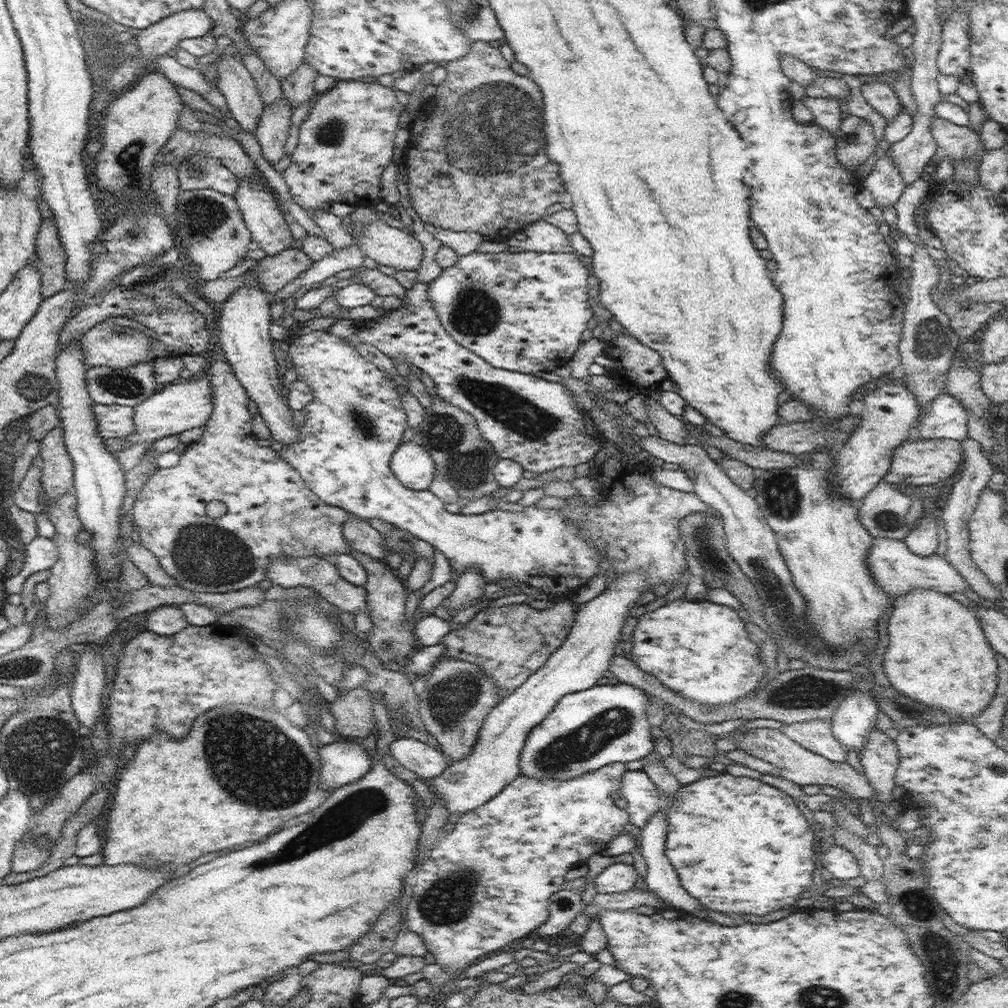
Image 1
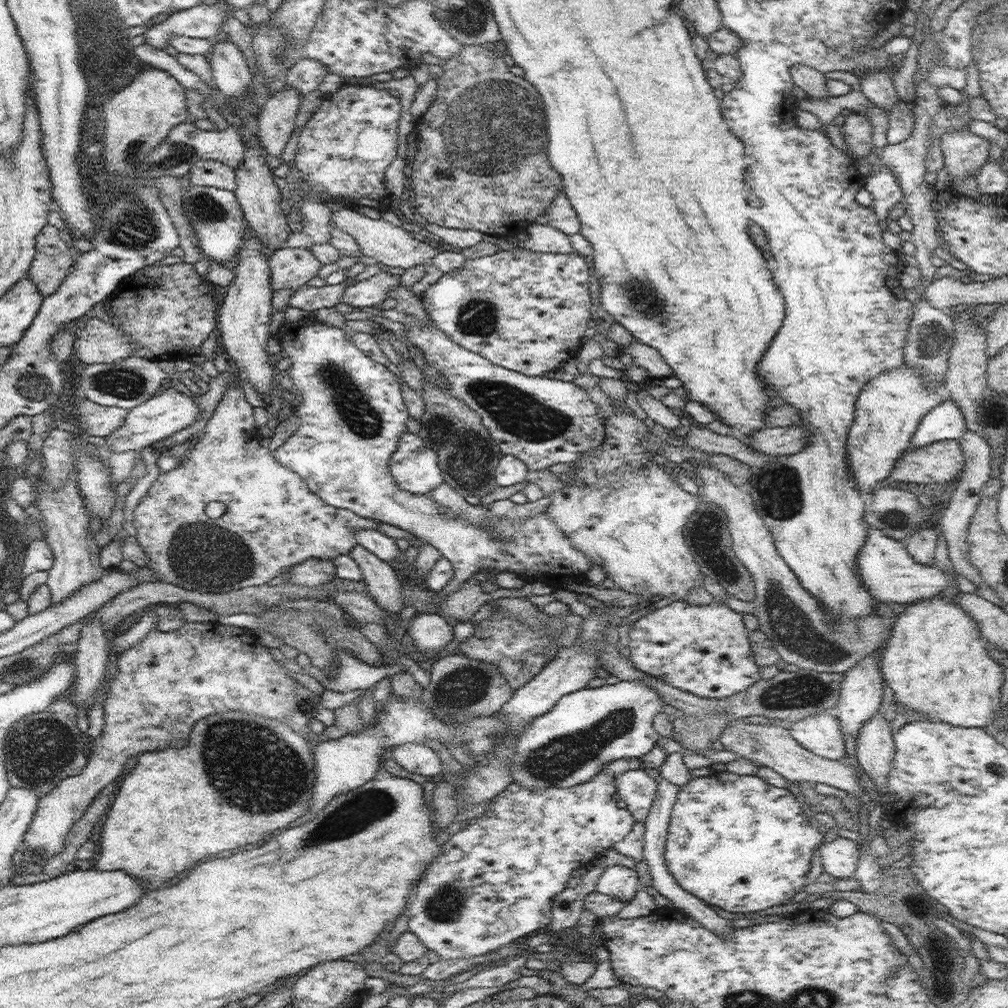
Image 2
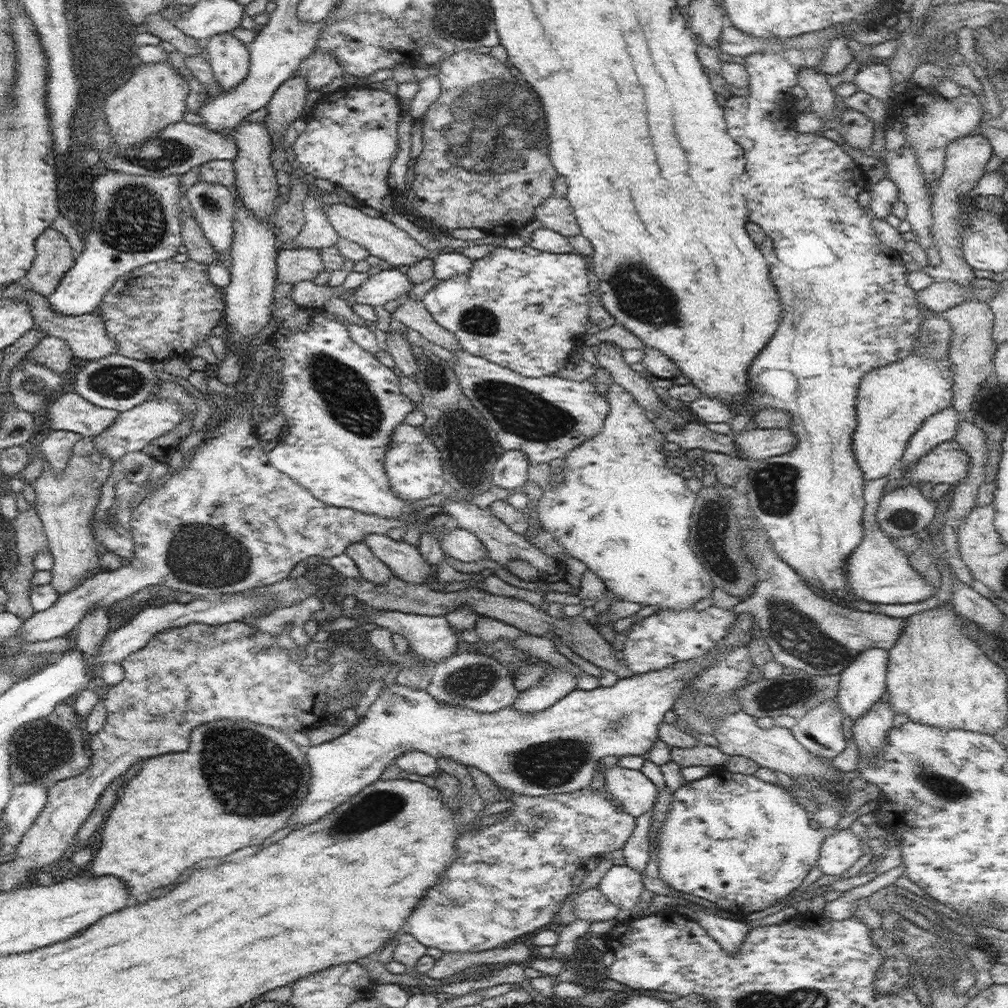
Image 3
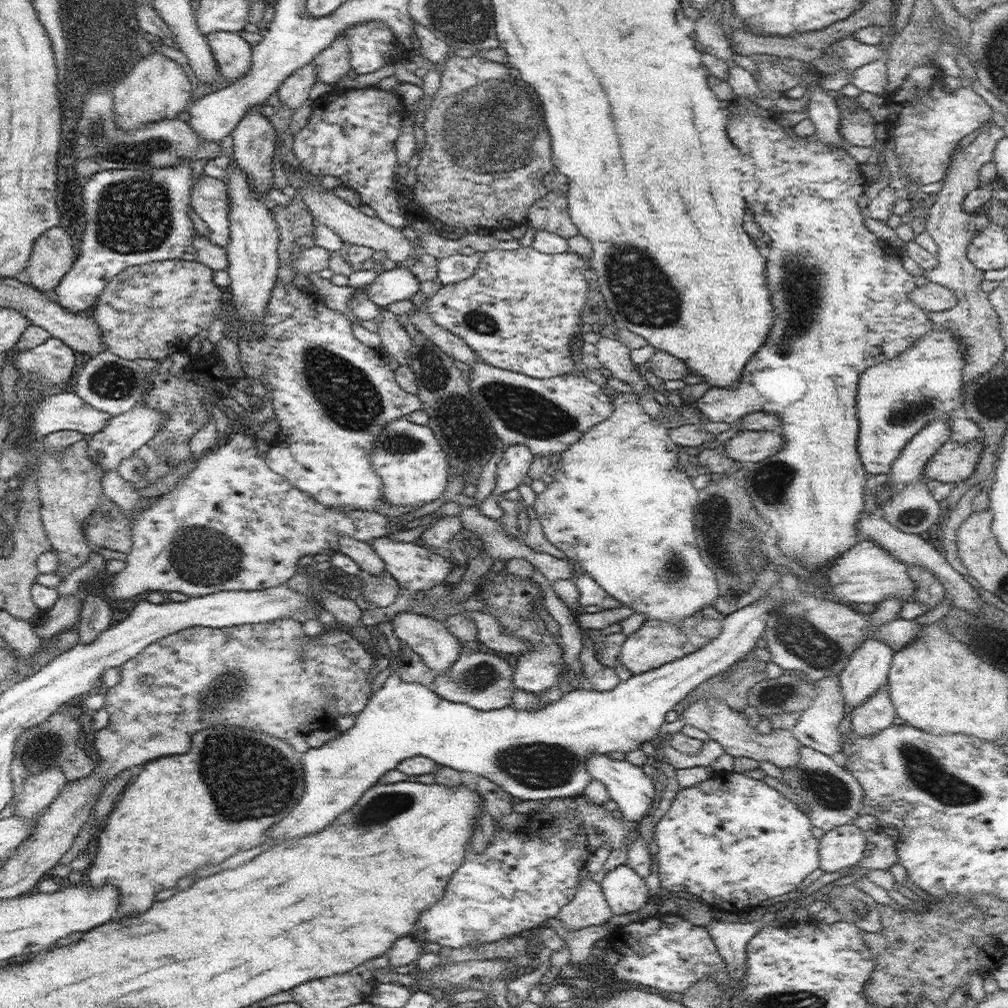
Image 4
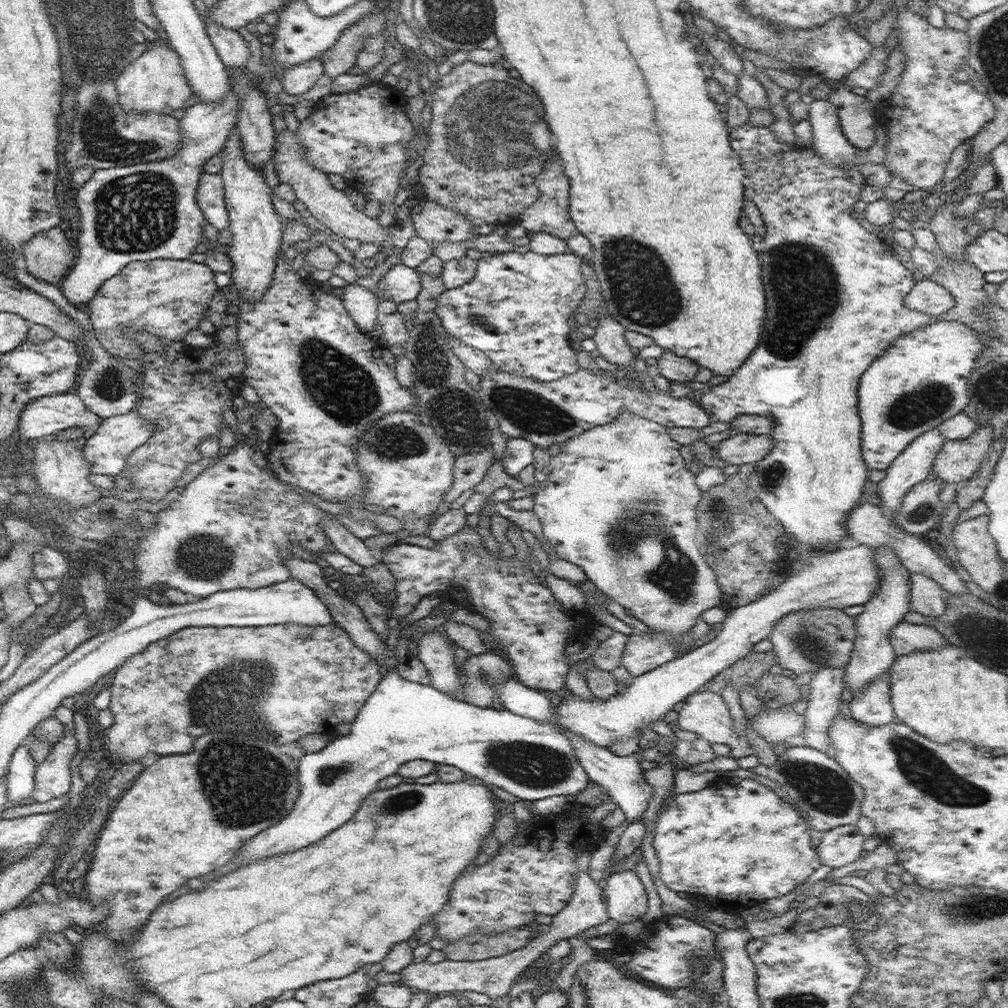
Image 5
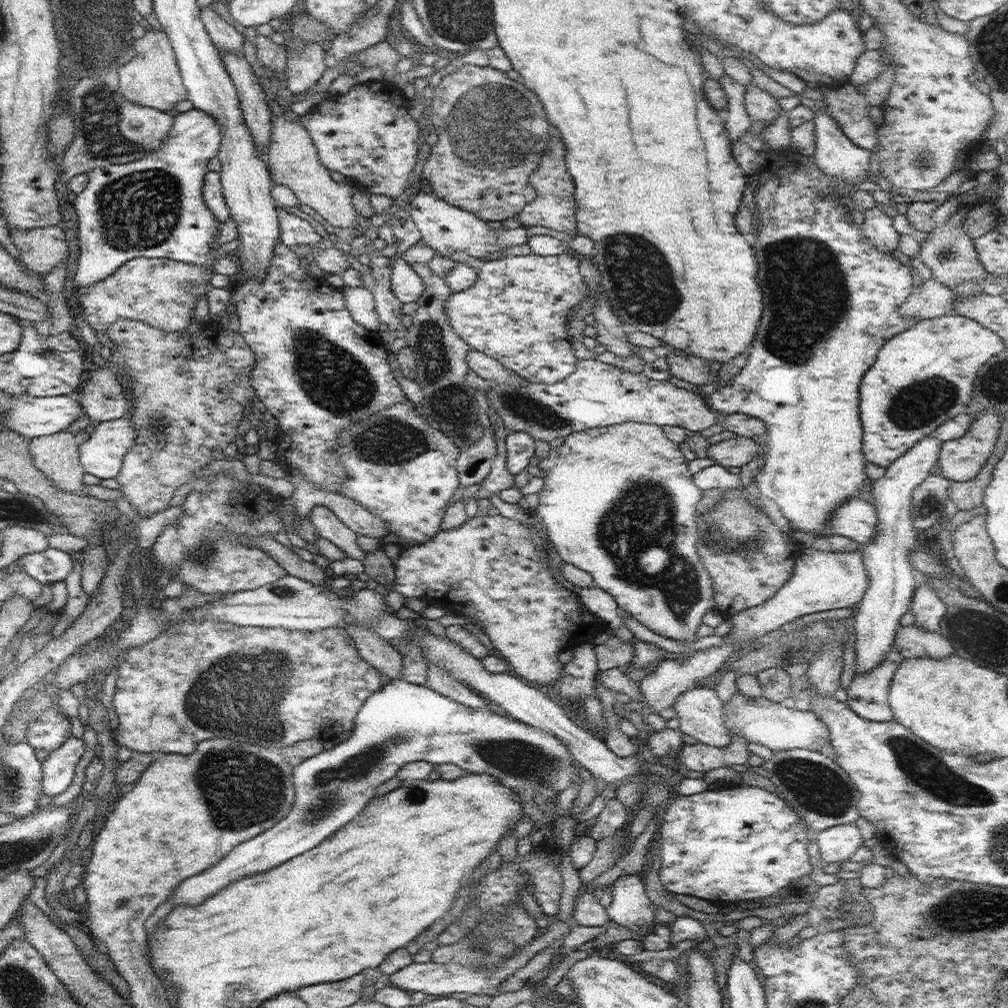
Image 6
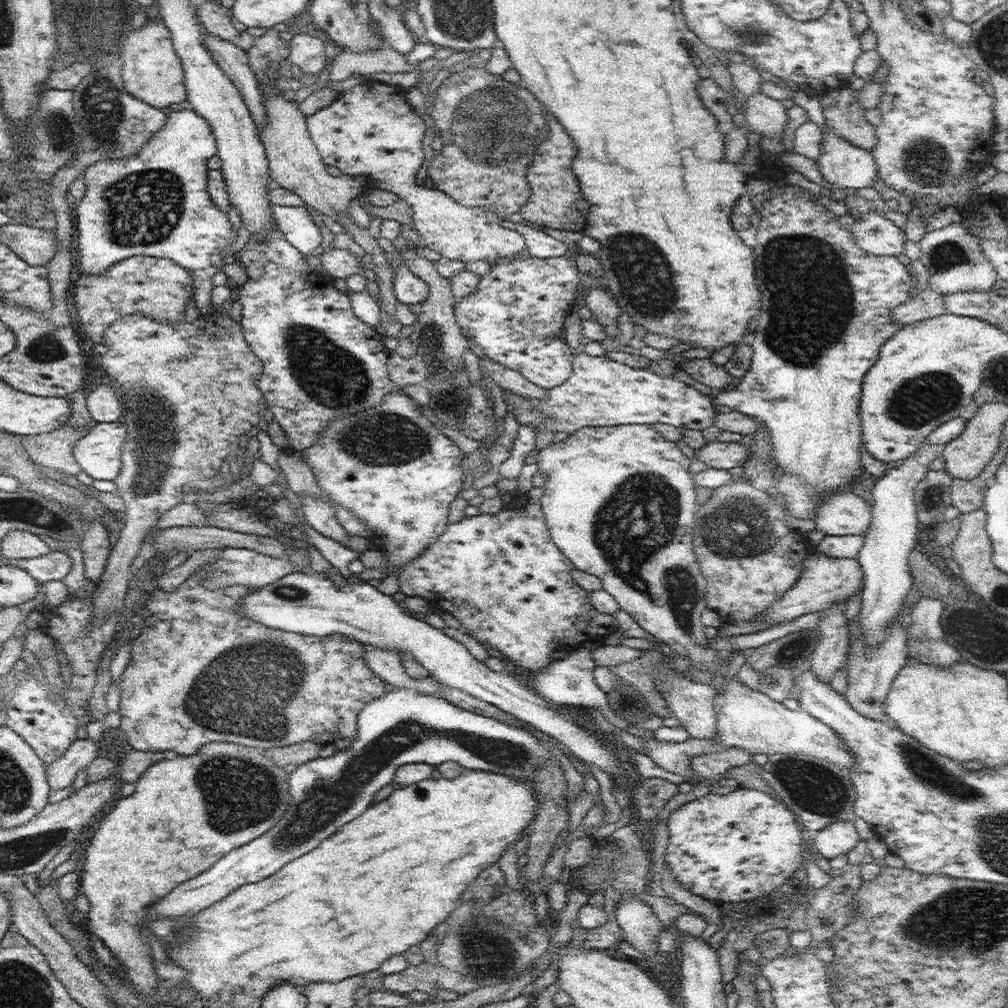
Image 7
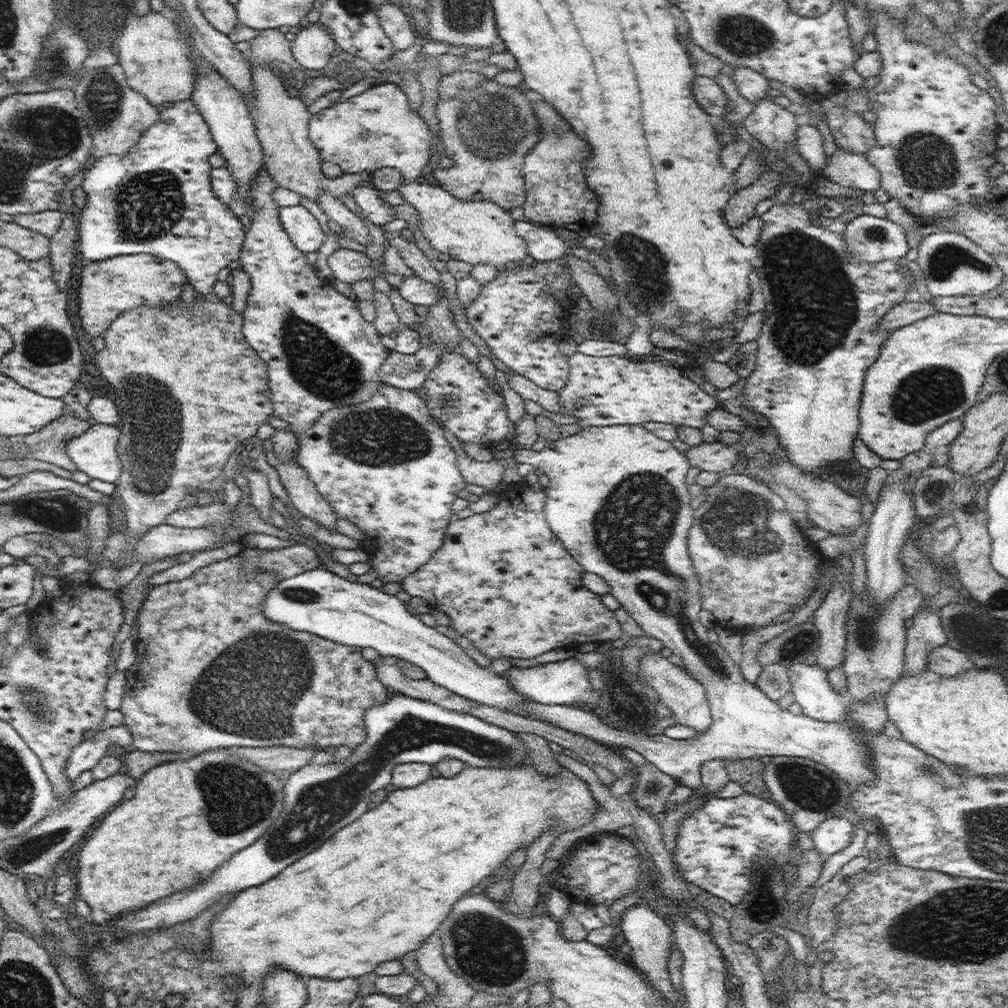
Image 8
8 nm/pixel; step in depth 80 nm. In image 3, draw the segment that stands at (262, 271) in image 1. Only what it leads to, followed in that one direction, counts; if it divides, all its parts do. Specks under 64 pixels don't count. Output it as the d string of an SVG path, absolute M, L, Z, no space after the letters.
M283 248L277 253L277 281L296 284L302 280L313 280L326 270L321 249Z

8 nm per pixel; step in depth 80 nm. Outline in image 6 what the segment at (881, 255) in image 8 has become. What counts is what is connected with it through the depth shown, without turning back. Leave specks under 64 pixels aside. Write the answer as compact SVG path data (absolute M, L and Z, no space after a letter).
M880 207L864 210L864 222L861 231L867 241L880 252L892 254L898 249L898 240L900 235L894 229L892 217L886 215Z

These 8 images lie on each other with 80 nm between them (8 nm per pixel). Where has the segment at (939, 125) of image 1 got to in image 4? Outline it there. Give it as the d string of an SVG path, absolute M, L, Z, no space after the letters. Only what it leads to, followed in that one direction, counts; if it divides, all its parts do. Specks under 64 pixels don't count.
M992 122L992 127L984 129L981 134L972 141L972 144L962 149L956 149L955 152L952 152L951 162L948 167L945 176L945 183L942 185L942 188L937 194L929 199L928 206L928 216L926 221L925 230L932 236L938 245L938 264L934 269L925 272L924 275L929 279L930 282L935 282L941 285L946 286L950 290L954 291L954 294L957 296L958 302L956 306L949 308L948 310L942 312L930 312L927 311L930 320L933 320L935 326L942 326L945 329L952 331L962 342L963 342L963 351L965 352L962 355L964 361L966 361L966 367L964 367L964 372L962 372L962 396L964 397L964 388L968 386L974 379L978 378L980 374L986 374L988 370L992 370L998 361L1002 360L1002 356L1005 353L1005 347L1007 346L1007 340L1001 335L1001 328L999 327L999 316L994 310L992 303L989 299L989 293L982 290L982 282L984 282L983 270L980 270L972 261L967 257L967 246L970 244L970 241L977 235L977 230L968 230L968 224L973 223L973 215L964 212L963 209L963 200L966 198L966 195L973 190L978 189L979 185L979 172L982 166L986 162L993 160L993 154L997 144L1006 136L1004 130Z

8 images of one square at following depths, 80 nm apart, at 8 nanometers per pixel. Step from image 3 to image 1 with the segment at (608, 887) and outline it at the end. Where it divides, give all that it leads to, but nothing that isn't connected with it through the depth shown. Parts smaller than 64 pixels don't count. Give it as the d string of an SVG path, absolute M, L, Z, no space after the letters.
M615 863L595 880L598 893L624 893L634 889L639 875L633 866Z

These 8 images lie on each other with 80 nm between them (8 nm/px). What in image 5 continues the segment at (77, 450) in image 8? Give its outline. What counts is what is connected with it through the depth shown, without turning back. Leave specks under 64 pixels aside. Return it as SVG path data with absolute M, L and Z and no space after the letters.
M137 408L123 415L111 416L102 419L102 424L93 433L88 433L88 438L83 448L86 462L94 474L107 474L117 476L127 466L128 455L140 445L145 444L154 432L154 425L148 423L144 416L138 414Z

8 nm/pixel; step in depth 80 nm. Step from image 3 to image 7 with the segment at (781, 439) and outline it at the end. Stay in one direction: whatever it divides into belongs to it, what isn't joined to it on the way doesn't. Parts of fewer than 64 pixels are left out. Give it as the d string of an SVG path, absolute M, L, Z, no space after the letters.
M713 441L695 451L696 459L718 470L729 470L734 466L742 466L750 455L751 450L742 442Z

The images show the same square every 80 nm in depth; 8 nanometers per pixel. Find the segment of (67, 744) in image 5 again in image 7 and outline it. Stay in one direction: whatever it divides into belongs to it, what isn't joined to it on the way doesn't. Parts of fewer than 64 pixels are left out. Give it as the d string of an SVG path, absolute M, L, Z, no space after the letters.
M78 739L52 764L46 765L46 774L51 789L57 790L72 785L78 770L87 766L98 757L98 741Z

